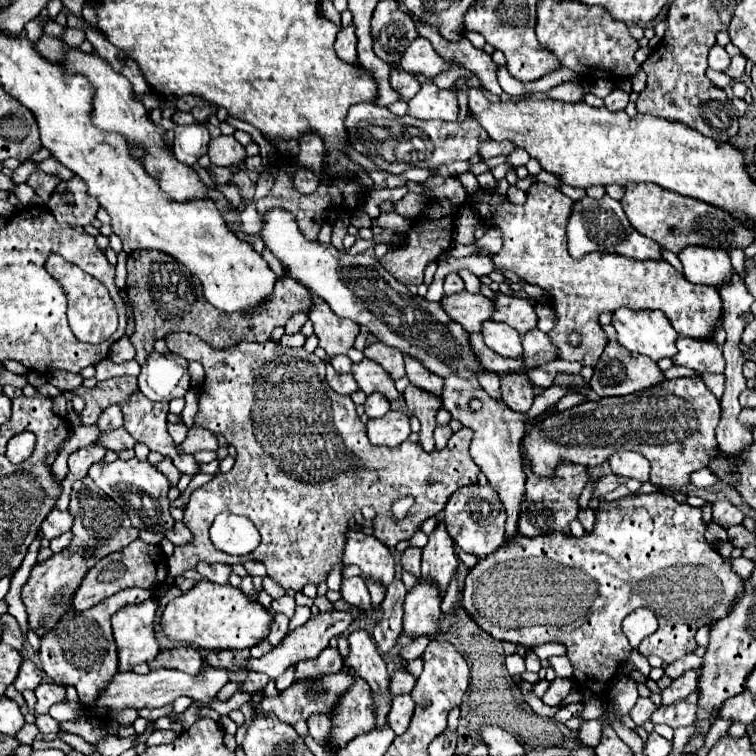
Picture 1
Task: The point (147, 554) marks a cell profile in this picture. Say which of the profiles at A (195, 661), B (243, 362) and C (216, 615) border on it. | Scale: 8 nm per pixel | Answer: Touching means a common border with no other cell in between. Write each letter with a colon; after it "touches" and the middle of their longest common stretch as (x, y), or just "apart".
A: apart
B: touches (167, 568)
C: apart

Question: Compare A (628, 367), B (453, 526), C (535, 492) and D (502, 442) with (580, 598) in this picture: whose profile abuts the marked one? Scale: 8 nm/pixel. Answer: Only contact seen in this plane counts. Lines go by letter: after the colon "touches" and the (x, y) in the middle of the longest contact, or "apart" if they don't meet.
A: apart
B: touches (493, 552)
C: touches (544, 534)
D: touches (512, 539)

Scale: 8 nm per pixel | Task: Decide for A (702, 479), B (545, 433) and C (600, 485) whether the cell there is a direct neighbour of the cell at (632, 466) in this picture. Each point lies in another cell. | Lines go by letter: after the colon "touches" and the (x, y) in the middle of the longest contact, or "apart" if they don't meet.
A: apart
B: touches (637, 453)
C: touches (615, 473)

